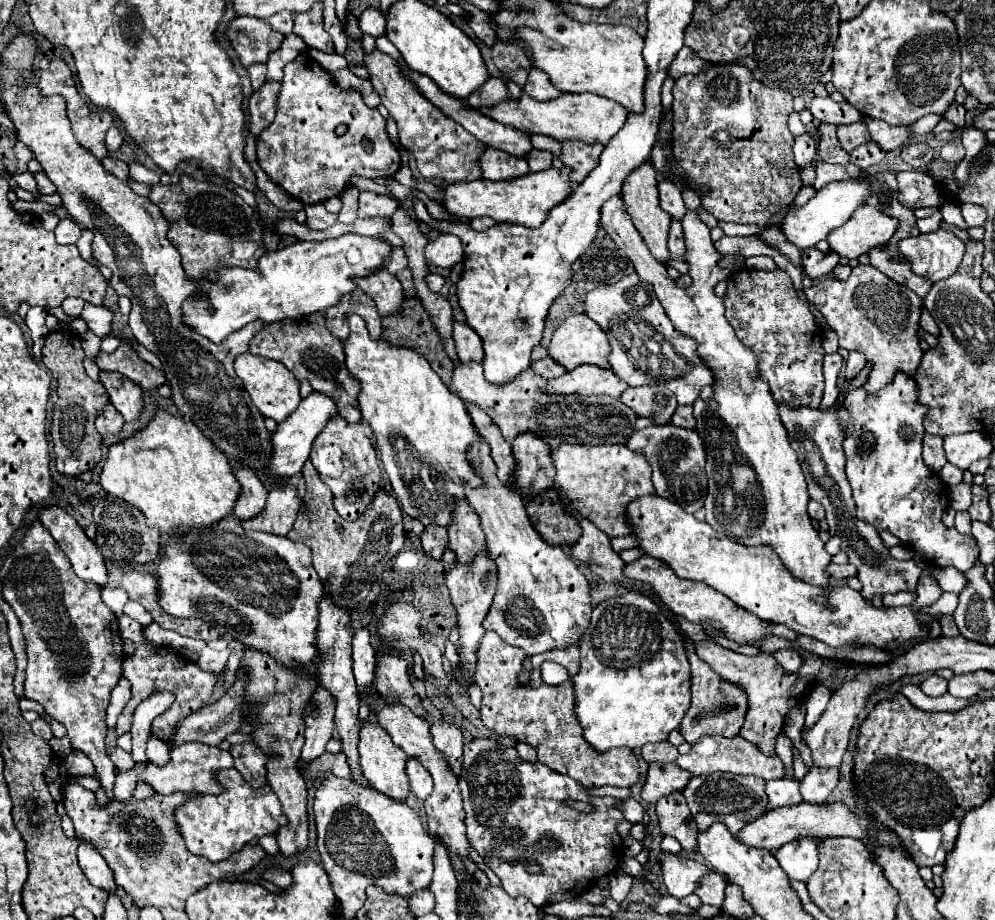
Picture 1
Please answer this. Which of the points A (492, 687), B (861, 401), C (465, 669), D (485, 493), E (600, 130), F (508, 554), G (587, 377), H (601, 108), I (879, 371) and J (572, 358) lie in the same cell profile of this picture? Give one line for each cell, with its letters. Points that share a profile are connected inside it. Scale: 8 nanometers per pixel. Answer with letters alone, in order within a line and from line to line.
A
B
C
D F
E H
G
I
J

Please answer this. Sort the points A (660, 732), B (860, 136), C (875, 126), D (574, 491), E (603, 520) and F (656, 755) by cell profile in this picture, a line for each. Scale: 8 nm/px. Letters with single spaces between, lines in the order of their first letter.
A
B
C
D E
F

